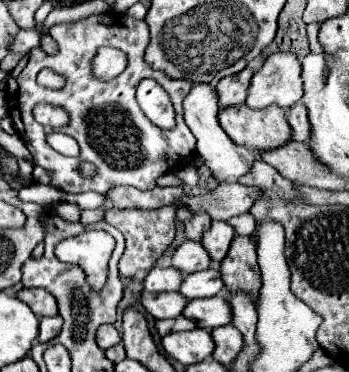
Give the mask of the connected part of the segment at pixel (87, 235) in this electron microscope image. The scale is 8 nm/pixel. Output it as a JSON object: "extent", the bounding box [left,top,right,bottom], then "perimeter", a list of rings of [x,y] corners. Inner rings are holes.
{"extent":[56,230,114,292],"perimeter":[[[86,230],[80,236],[68,238],[56,246],[56,256],[62,262],[78,264],[86,272],[86,282],[94,292],[100,292],[106,284],[106,268],[114,250],[114,238],[106,232]]]}

